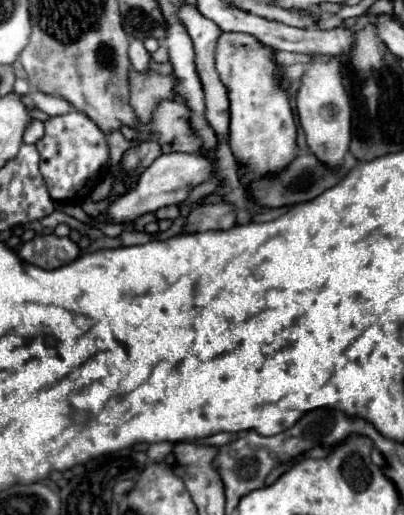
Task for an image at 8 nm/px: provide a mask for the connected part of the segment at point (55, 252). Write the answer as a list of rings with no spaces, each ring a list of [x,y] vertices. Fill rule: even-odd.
[[[55,234],[36,235],[17,250],[23,262],[35,264],[43,270],[55,270],[67,264],[76,259],[79,252],[77,243],[69,237],[57,237]]]

